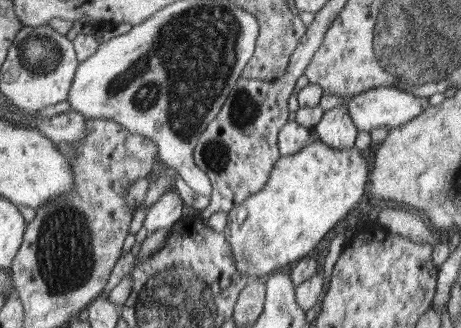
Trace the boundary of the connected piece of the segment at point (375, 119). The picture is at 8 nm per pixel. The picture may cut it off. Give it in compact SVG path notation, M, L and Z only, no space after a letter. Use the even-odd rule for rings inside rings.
M373 88L346 103L357 131L401 128L428 107L428 97L419 97L399 88Z

